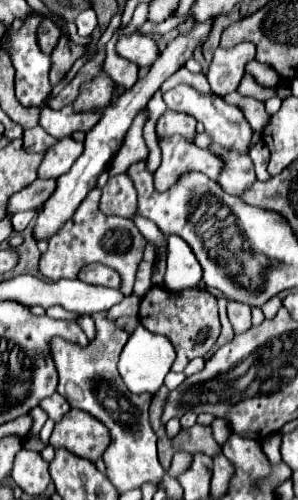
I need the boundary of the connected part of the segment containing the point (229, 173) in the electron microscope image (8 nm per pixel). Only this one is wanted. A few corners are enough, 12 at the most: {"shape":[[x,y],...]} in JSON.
{"shape":[[207,147],[223,163],[215,183],[229,195],[239,195],[255,181],[249,155]]}

